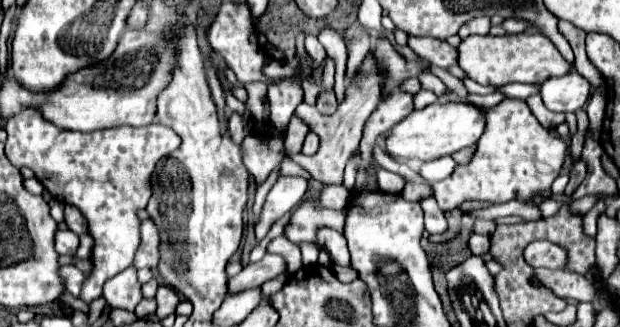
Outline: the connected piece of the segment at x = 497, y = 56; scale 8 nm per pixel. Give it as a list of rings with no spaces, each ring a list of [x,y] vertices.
[[[518,33],[518,35],[470,35],[462,39],[456,47],[460,69],[480,85],[506,85],[512,81],[518,83],[544,83],[550,77],[560,77],[570,71],[568,61],[560,55],[560,51],[542,37],[540,33]]]

